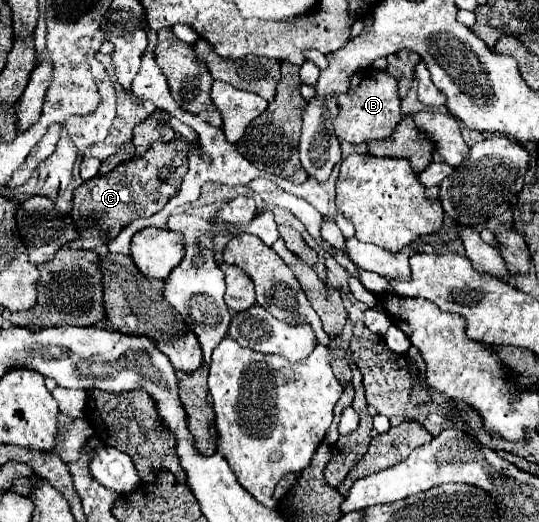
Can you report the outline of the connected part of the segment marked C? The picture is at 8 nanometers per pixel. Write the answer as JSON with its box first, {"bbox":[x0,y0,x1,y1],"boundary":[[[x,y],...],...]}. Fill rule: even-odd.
{"bbox":[71,137,193,249],"boundary":[[[177,137],[169,143],[153,143],[145,155],[133,157],[107,175],[99,175],[91,181],[85,181],[73,193],[73,211],[79,227],[79,239],[71,241],[71,249],[95,249],[113,241],[123,227],[133,219],[151,217],[163,209],[163,205],[179,191],[181,179],[187,173],[187,157],[193,151],[193,145],[183,137]]]}

